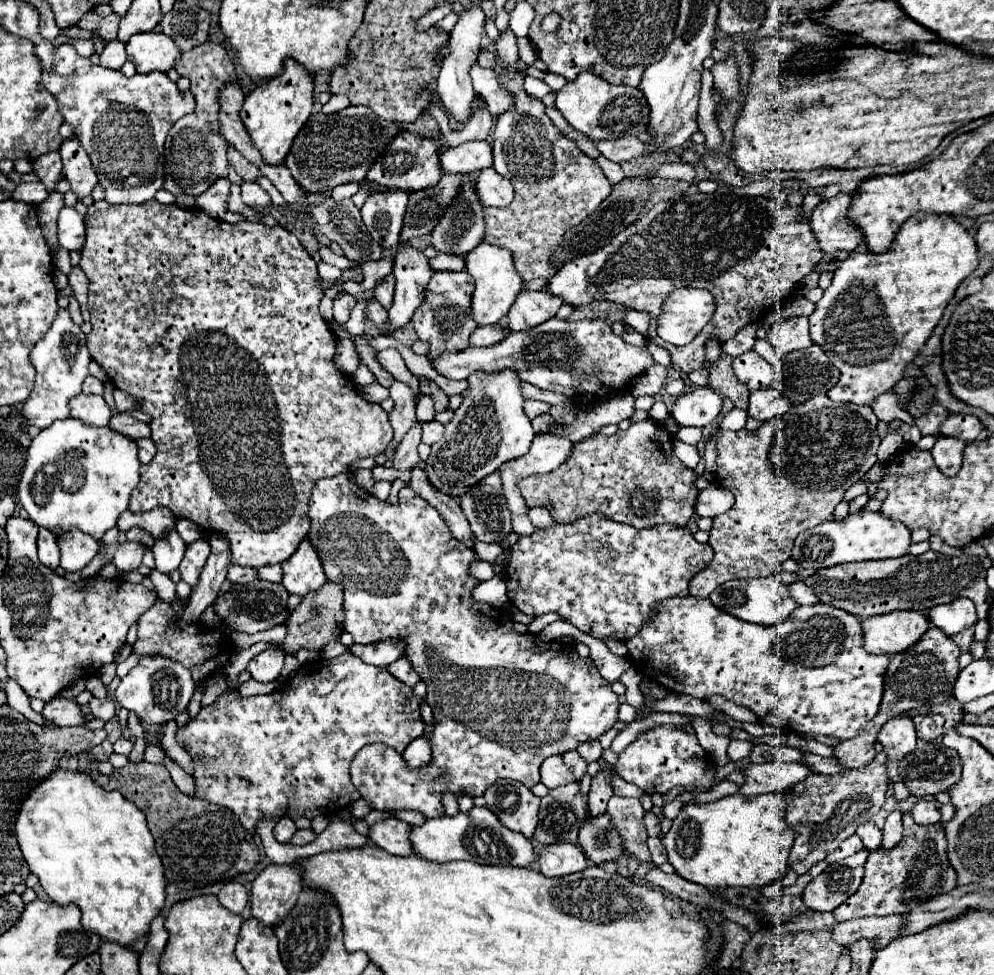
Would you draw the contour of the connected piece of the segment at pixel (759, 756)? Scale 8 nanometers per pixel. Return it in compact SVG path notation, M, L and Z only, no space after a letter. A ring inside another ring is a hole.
M753 745L749 753L751 763L767 763L767 761L797 761L803 757L803 751L793 747L771 747L771 745Z

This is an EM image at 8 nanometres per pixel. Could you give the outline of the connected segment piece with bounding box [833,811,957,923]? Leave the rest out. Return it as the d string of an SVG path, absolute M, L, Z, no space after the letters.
M903 813L903 839L891 853L873 851L865 863L865 877L857 893L839 905L833 915L837 923L857 917L883 917L893 913L911 913L921 901L949 893L957 887L957 875L947 859L947 839L943 825L921 827L913 821L911 813Z

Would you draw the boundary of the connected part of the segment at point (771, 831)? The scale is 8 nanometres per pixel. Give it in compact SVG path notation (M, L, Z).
M777 793L765 795L729 795L705 805L685 805L681 813L673 819L673 825L667 835L663 835L663 845L669 855L669 863L675 871L691 881L701 883L703 887L748 887L761 888L771 881L781 880L789 871L789 851L793 847L795 833L785 823L785 801Z

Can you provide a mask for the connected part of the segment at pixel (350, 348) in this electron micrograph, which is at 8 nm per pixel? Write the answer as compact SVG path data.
M341 337L337 341L337 353L335 353L335 365L343 375L351 375L359 365L359 353L355 351L353 339Z

